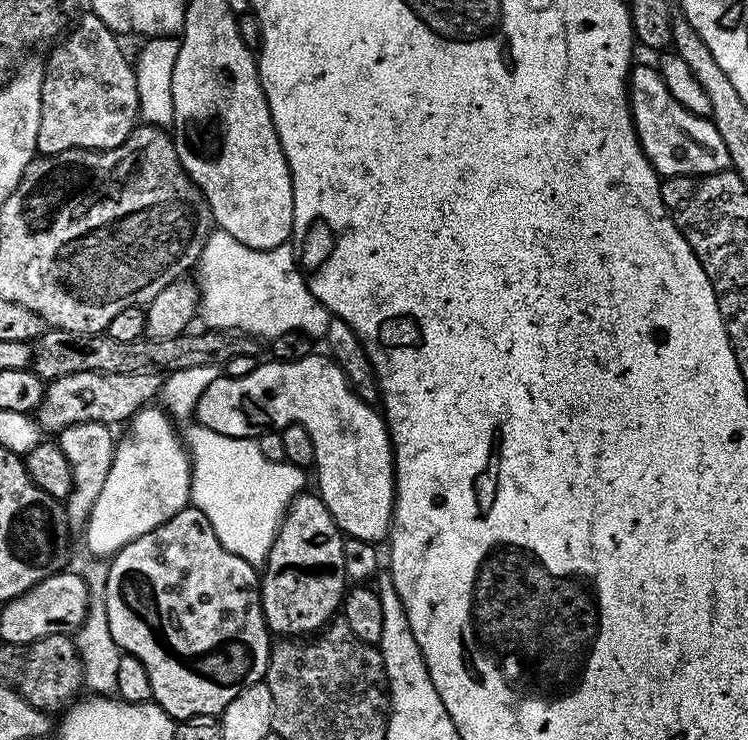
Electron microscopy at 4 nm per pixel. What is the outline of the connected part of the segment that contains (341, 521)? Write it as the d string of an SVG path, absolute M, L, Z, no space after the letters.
M313 354L298 362L260 362L254 370L250 370L250 374L242 374L242 378L221 374L202 391L194 420L202 428L243 440L291 424L300 424L306 430L310 430L310 438L314 438L316 451L315 487L319 496L326 502L334 522L345 537L362 538L362 542L379 545L389 539L392 512L396 508L396 459L392 456L392 439L383 415L373 405L362 402L362 398L355 396L348 379L342 374L335 360L324 356Z

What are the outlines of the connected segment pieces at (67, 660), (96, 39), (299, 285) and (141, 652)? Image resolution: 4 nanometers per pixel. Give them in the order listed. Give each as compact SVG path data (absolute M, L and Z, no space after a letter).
M62 632L50 634L27 645L26 666L18 691L26 702L30 702L30 706L45 714L53 714L52 712L56 711L59 713L67 709L81 695L83 684L84 670L80 652L76 649L76 641L71 635Z
M85 12L85 16L81 15L71 31L51 49L53 52L44 64L42 122L38 122L36 143L36 151L41 156L62 154L62 150L75 148L97 148L105 152L108 148L122 146L122 142L126 142L129 134L138 127L140 99L133 61L124 53L123 46L116 41L119 40L117 33L108 28L106 22L102 22L102 18L98 18L95 12Z
M213 227L198 261L199 272L201 298L198 316L201 321L205 320L208 328L235 328L237 332L248 332L257 338L281 336L287 332L305 332L313 338L322 338L326 334L326 326L330 326L334 318L326 310L326 306L322 306L322 302L318 302L314 294L310 294L304 275L296 265L296 254L291 243L258 250L238 242L234 234L226 234L226 230Z
M195 506L174 514L174 518L150 530L150 534L142 534L111 557L104 591L110 634L114 634L121 653L138 658L146 666L152 700L173 720L219 717L246 686L263 681L270 633L260 601L260 578L257 565L230 554L218 542L210 518Z

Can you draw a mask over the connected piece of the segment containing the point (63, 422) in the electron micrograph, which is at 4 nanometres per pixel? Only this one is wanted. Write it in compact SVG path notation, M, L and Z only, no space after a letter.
M83 372L47 381L44 397L34 417L45 433L59 434L63 428L82 422L98 422L109 426L123 425L136 413L149 407L159 397L162 376L159 372L110 374Z

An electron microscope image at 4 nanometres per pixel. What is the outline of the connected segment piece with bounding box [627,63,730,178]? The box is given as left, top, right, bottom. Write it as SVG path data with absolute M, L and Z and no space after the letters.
M639 64L631 69L627 79L628 103L640 145L656 175L661 178L709 176L729 171L730 150L726 150L726 142L722 142L722 134L718 134L711 119L690 114L686 106L674 102L674 94L666 90L659 71L653 65L651 68L648 64Z

